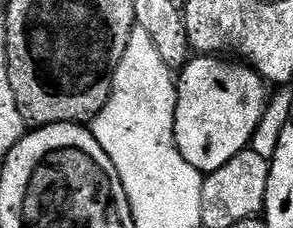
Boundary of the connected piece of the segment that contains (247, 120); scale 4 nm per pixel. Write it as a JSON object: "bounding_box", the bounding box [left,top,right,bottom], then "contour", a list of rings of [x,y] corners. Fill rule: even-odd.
{"bounding_box":[175,57,267,173],"contour":[[[193,57],[180,68],[176,84],[175,141],[179,153],[187,165],[202,173],[223,169],[231,157],[252,144],[257,126],[263,121],[267,104],[265,80],[241,61]]]}

